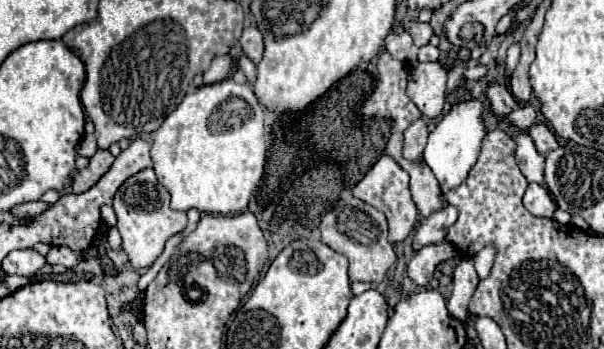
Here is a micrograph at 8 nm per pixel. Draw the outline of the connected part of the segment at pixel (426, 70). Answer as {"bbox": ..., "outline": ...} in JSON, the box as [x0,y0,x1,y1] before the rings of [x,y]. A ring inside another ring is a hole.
{"bbox":[407,62,447,120],"outline":[[[439,62],[411,64],[407,94],[423,112],[423,116],[431,120],[441,116],[445,104],[445,82],[447,82],[447,68],[443,68]]]}

